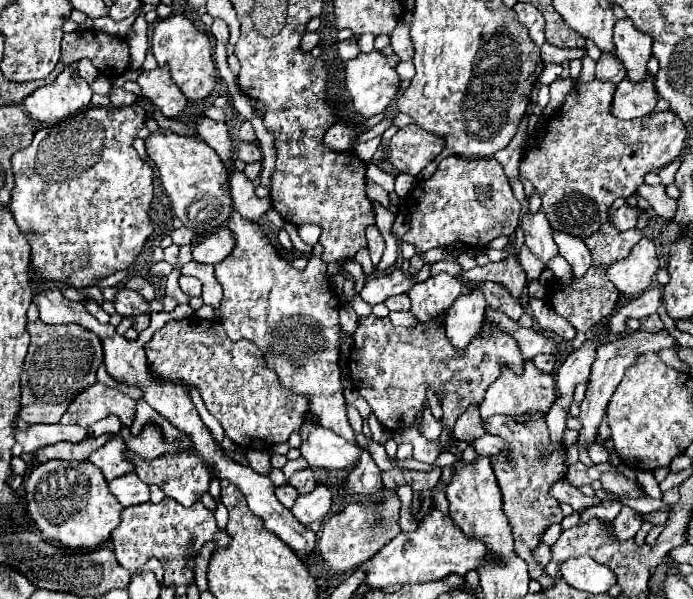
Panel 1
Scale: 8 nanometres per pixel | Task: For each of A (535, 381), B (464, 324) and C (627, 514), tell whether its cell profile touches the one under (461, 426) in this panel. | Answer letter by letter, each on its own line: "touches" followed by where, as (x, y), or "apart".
A: touches (480, 414)
B: apart
C: apart

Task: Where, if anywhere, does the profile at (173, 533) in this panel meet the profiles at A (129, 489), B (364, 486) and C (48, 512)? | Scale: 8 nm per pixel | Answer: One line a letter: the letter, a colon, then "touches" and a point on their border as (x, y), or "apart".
A: touches (136, 504)
B: apart
C: touches (116, 526)

